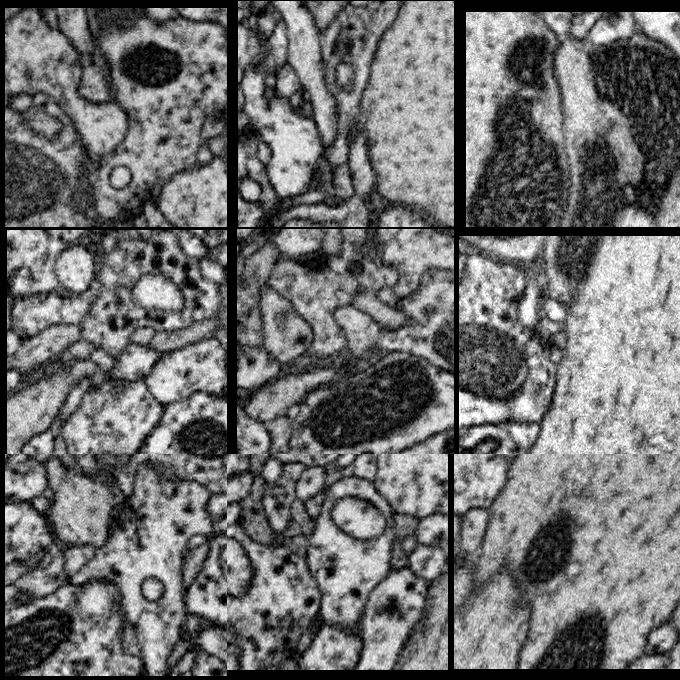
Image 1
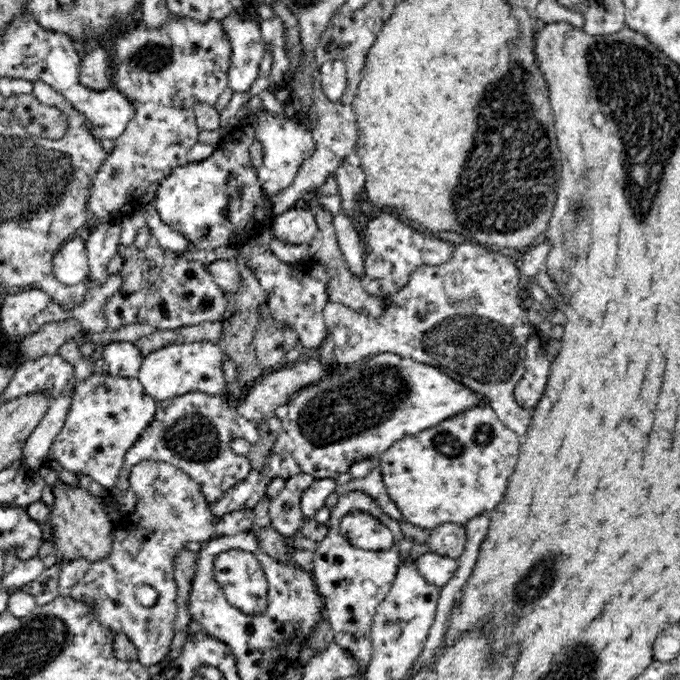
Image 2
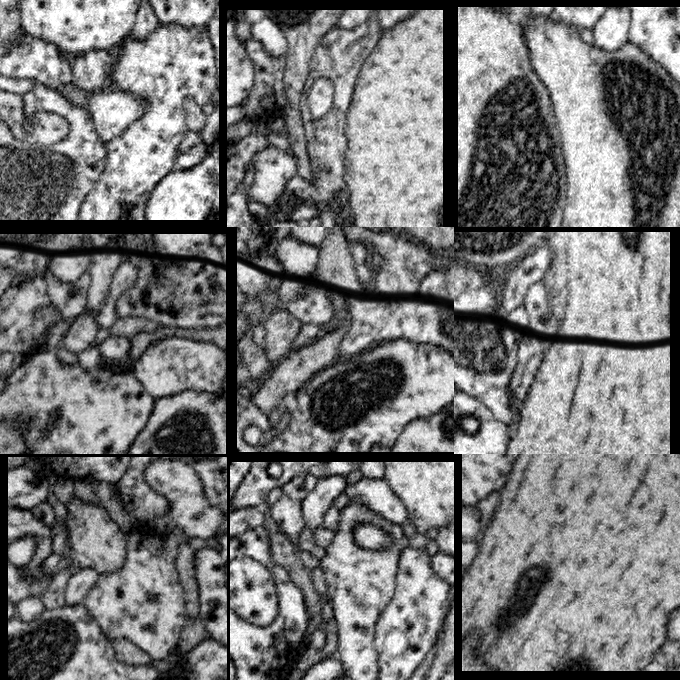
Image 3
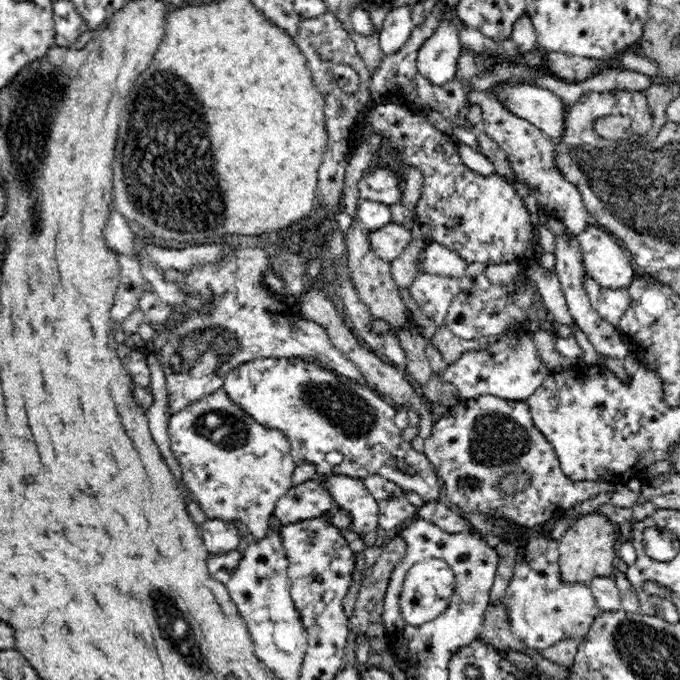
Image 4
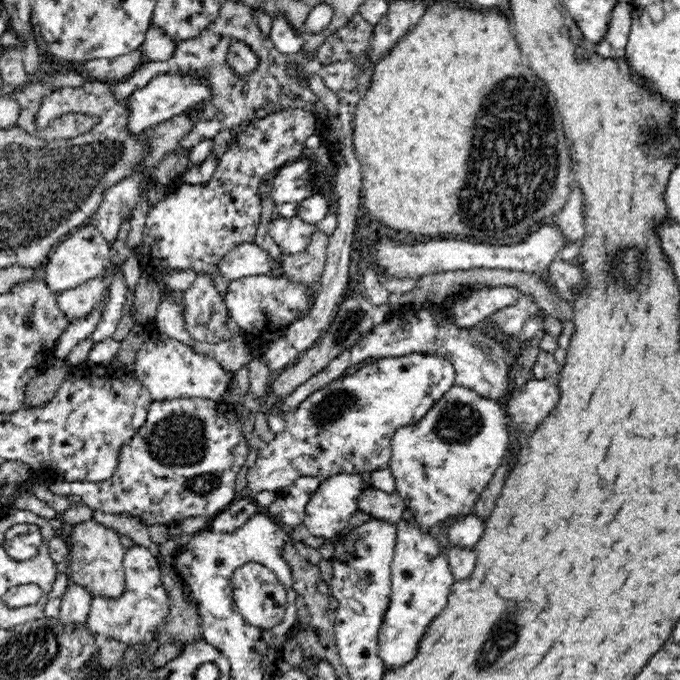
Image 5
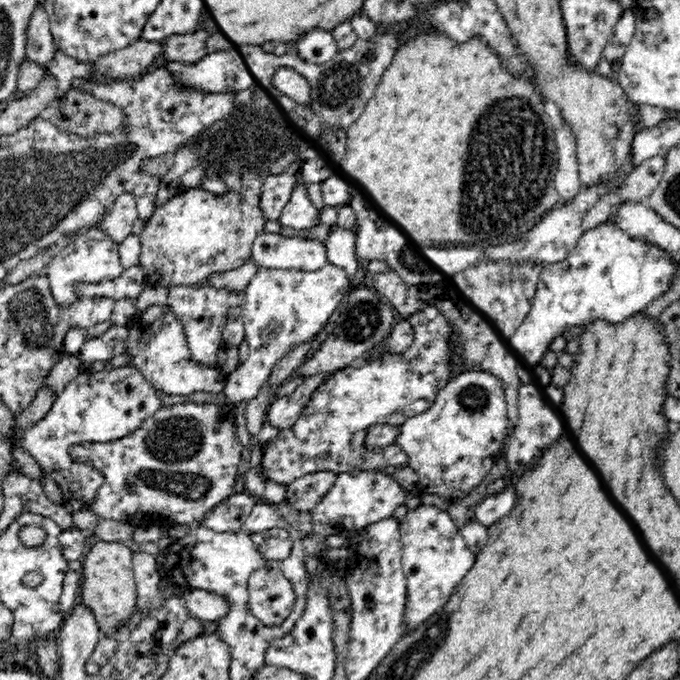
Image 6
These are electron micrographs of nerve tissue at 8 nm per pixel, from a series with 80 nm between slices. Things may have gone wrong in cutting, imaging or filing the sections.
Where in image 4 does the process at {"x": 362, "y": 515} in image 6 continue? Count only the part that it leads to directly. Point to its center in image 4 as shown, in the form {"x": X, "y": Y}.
{"x": 349, "y": 494}

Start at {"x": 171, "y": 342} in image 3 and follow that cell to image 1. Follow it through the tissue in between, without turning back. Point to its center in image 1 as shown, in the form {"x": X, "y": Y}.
{"x": 203, "y": 366}

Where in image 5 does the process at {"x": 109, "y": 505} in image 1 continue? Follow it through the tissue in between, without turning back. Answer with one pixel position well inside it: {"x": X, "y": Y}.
{"x": 97, "y": 556}

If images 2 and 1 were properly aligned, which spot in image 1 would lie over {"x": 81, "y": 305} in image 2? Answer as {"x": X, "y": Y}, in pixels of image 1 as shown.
{"x": 87, "y": 308}

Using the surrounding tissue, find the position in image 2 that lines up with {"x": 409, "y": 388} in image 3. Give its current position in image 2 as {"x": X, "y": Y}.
{"x": 398, "y": 402}

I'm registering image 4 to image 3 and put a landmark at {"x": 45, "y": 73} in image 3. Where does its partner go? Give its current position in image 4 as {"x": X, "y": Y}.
{"x": 625, "y": 71}

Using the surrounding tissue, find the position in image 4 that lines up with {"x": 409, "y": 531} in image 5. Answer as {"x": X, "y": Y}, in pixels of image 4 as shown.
{"x": 270, "y": 531}

